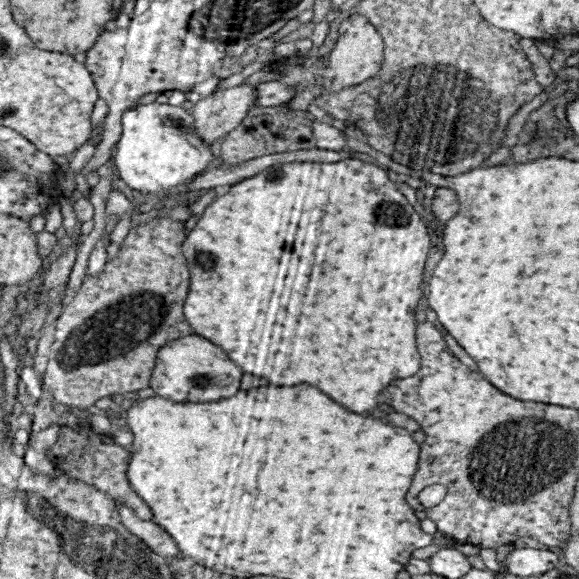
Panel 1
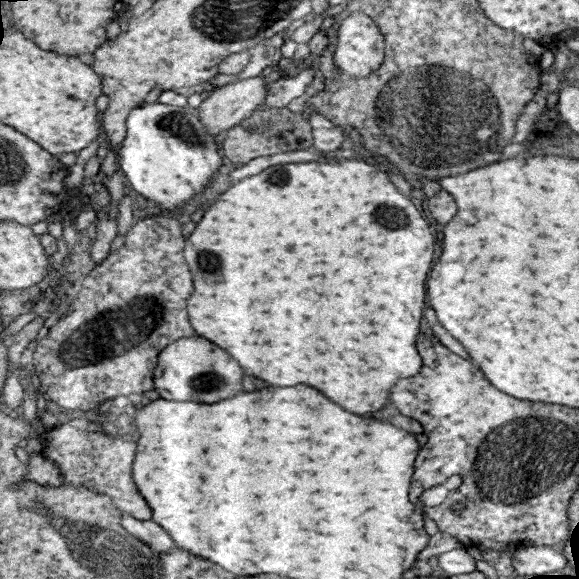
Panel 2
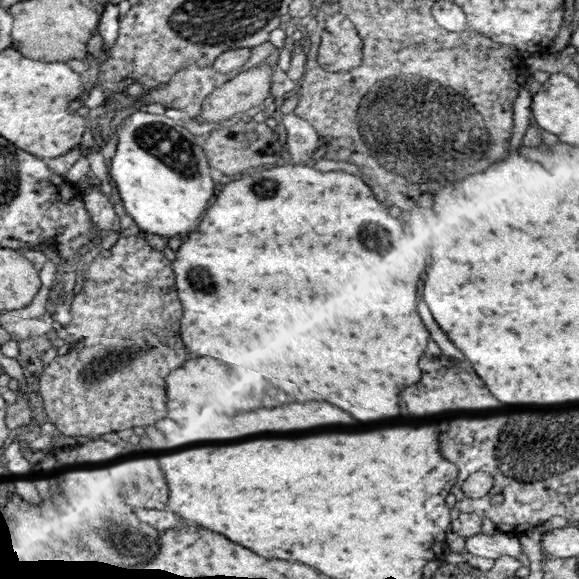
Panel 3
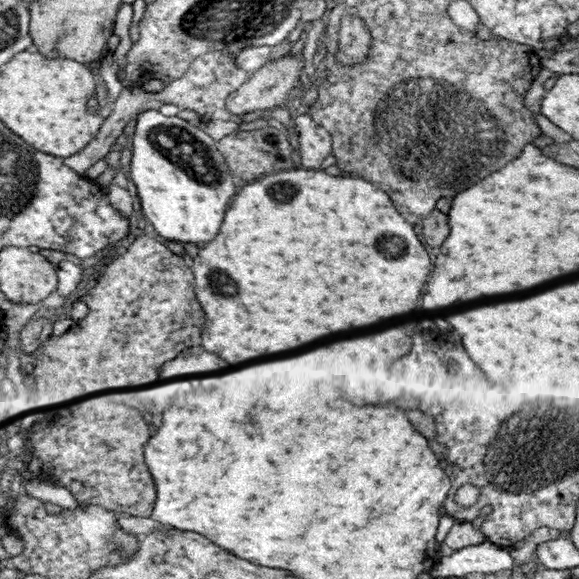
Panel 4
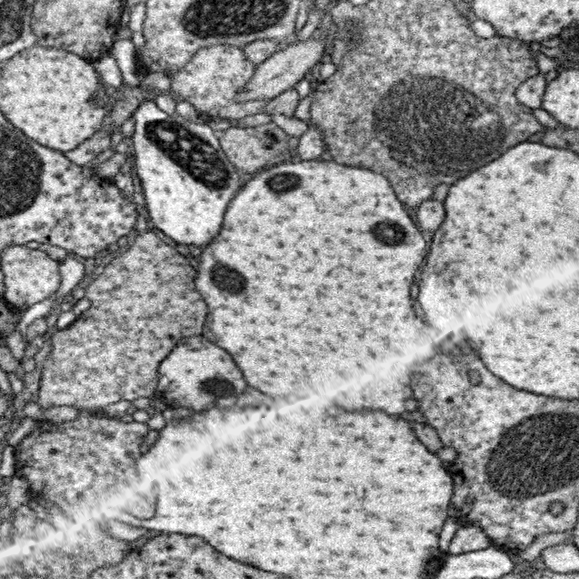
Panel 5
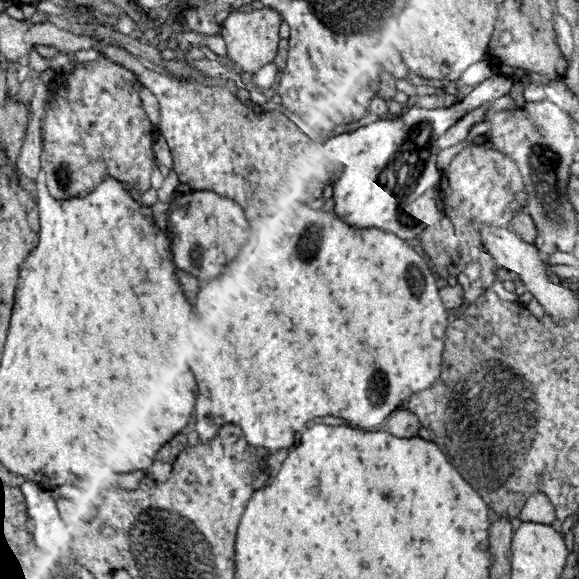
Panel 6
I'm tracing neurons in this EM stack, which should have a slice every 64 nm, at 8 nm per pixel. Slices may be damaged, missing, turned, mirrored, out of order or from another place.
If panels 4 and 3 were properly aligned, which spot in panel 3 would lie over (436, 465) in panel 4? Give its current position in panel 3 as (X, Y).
(448, 453)

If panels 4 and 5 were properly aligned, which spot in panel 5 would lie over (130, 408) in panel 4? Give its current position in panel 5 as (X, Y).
(119, 424)

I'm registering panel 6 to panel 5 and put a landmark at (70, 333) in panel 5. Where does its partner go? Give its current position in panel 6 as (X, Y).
(230, 97)

